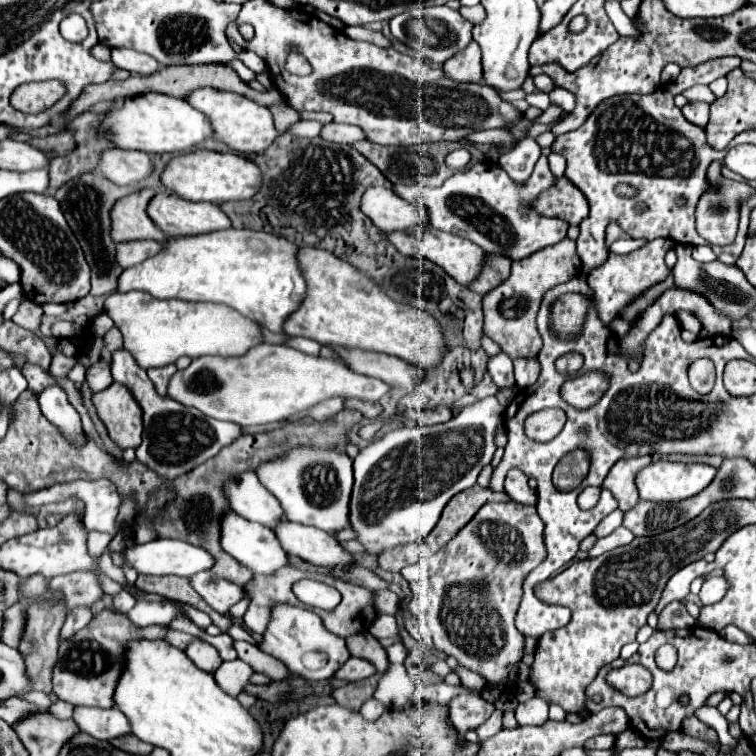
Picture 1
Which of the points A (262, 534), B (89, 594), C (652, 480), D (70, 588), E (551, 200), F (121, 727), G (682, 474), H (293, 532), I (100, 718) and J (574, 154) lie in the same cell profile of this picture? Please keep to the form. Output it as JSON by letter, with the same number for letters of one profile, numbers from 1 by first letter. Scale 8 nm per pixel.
{"A":1,"B":2,"C":3,"D":2,"E":4,"F":5,"G":3,"H":6,"I":5,"J":7}

